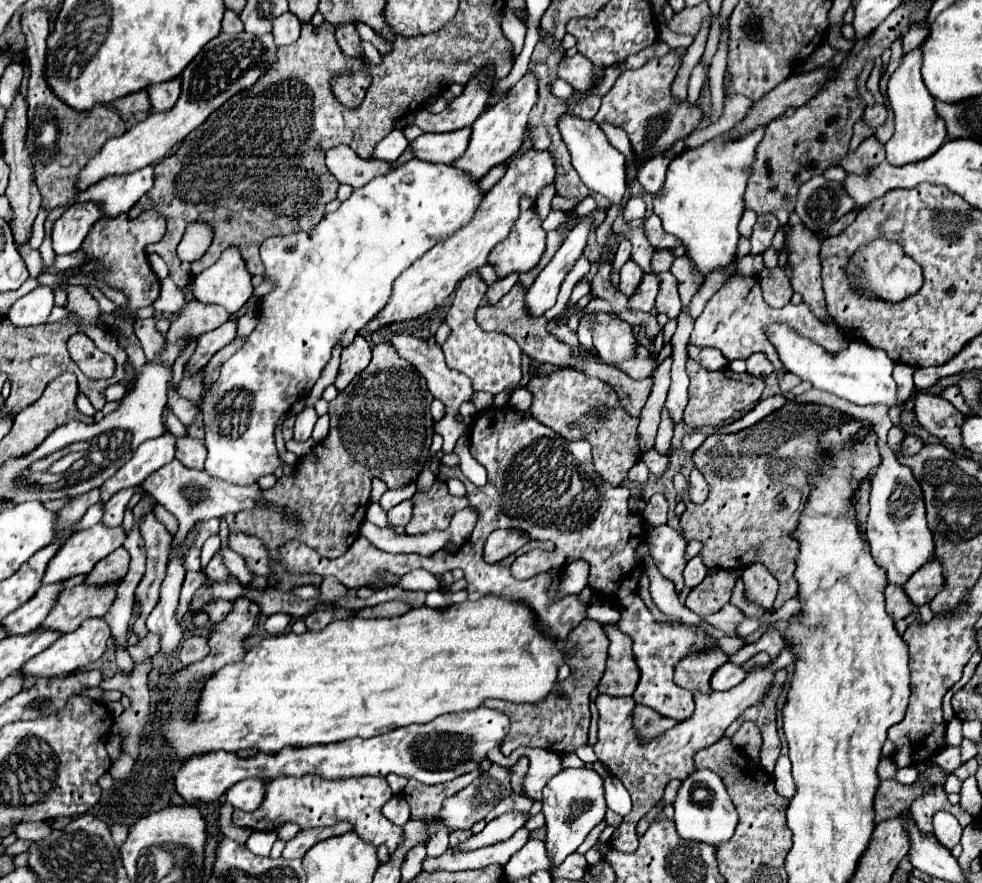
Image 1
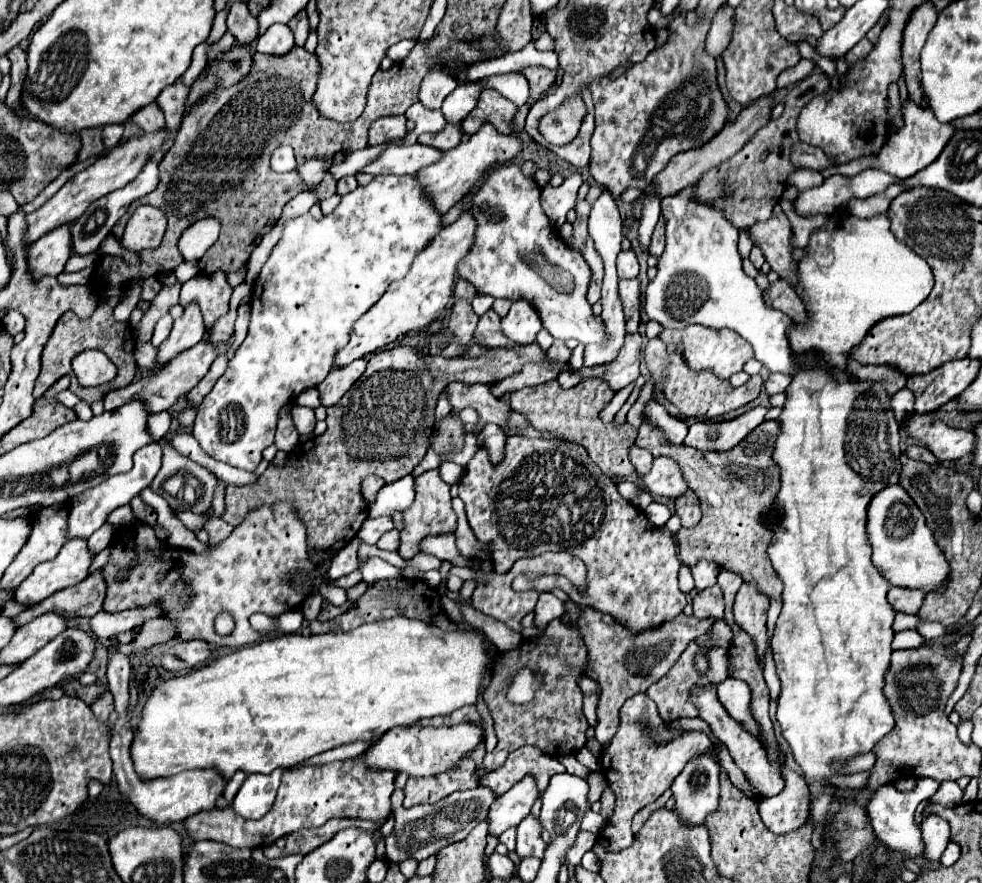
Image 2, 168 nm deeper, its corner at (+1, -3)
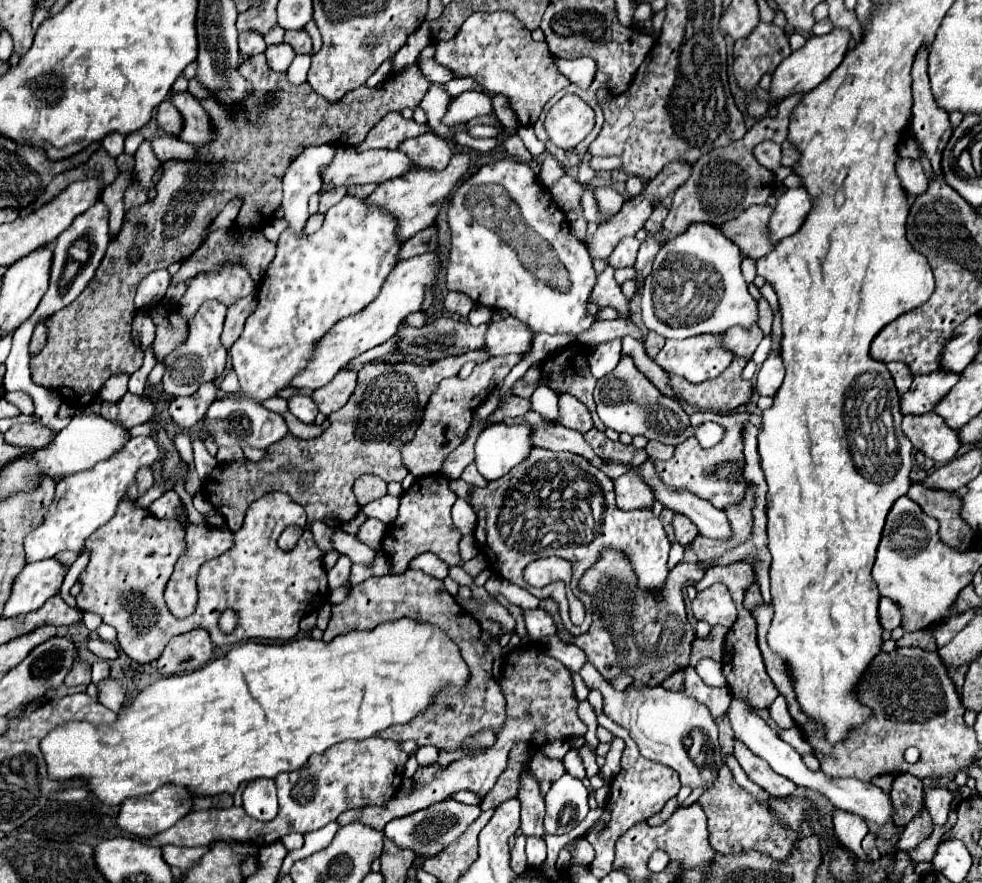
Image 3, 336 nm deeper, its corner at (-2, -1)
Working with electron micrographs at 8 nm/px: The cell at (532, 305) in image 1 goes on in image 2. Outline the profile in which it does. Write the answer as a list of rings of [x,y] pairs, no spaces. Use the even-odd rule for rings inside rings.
[[[519,299],[511,305],[509,313],[501,321],[503,333],[519,345],[535,341],[535,335],[541,329],[541,317],[527,299]]]

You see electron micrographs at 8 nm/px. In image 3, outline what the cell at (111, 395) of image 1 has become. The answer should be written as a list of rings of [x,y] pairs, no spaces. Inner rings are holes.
[[[126,393],[120,401],[116,403],[108,403],[104,401],[102,407],[100,407],[100,415],[108,421],[114,421],[114,423],[120,423],[124,429],[132,429],[134,425],[140,425],[140,423],[146,423],[152,419],[154,415],[154,403],[144,397],[136,397],[132,393]]]

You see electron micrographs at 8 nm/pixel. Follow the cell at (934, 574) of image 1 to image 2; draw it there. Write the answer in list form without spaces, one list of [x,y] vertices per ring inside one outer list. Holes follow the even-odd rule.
[[[891,587],[887,593],[887,599],[895,611],[903,613],[917,613],[919,607],[923,605],[925,591],[921,593],[919,589],[903,589],[903,587]]]

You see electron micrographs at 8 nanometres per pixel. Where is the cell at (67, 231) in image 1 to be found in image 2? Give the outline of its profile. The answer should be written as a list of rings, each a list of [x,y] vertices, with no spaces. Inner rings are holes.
[[[65,223],[45,233],[39,241],[29,247],[29,263],[33,277],[59,275],[71,255],[71,223]]]

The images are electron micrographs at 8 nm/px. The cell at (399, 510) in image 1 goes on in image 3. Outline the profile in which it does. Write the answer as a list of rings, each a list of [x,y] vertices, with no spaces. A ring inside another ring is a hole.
[[[366,519],[364,525],[356,533],[356,539],[360,543],[368,545],[370,549],[378,551],[380,543],[382,543],[382,537],[384,537],[384,529],[386,529],[386,525],[382,521],[378,521],[378,519]]]

